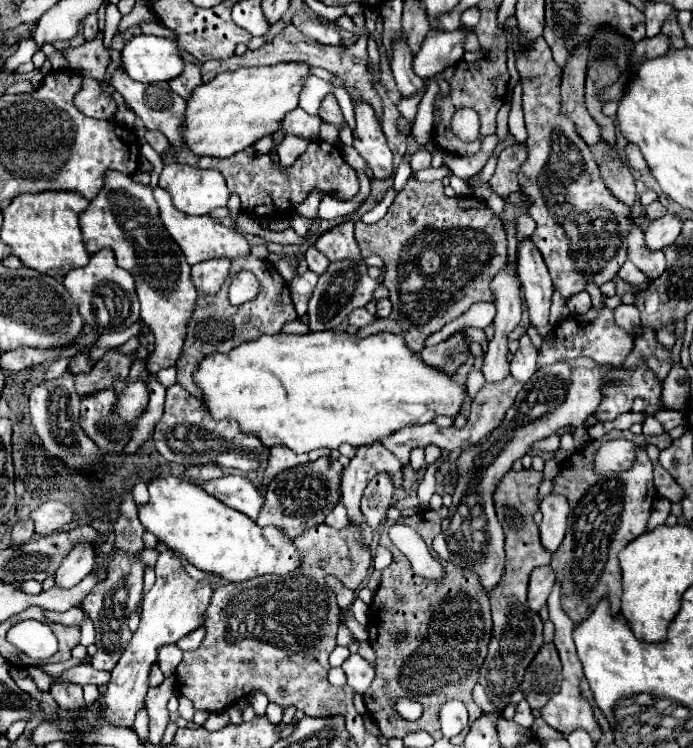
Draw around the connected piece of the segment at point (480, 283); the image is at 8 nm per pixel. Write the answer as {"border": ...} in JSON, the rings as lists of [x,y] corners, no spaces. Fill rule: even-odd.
{"border":[[[410,178],[410,180],[406,182],[404,190],[400,190],[398,196],[394,198],[394,202],[392,202],[392,206],[388,208],[386,216],[384,216],[380,222],[370,224],[370,226],[366,226],[366,224],[362,224],[362,222],[356,222],[354,236],[356,236],[356,242],[358,242],[358,248],[360,248],[362,256],[376,254],[376,256],[380,256],[380,258],[384,260],[384,264],[386,264],[384,286],[390,290],[390,302],[392,302],[392,314],[390,314],[388,318],[376,318],[370,326],[362,328],[362,330],[358,332],[358,336],[370,336],[370,334],[378,334],[378,332],[396,332],[396,334],[402,334],[402,336],[404,336],[408,348],[412,348],[414,352],[420,352],[420,350],[424,348],[424,340],[426,340],[430,334],[442,330],[442,328],[444,328],[448,322],[452,322],[456,316],[464,314],[474,302],[490,302],[490,300],[492,300],[490,280],[492,280],[492,276],[498,272],[498,268],[504,268],[504,264],[508,262],[508,254],[506,254],[506,232],[504,232],[504,228],[502,228],[500,218],[498,218],[482,200],[478,200],[478,198],[472,198],[472,196],[468,196],[468,198],[448,198],[448,196],[444,194],[444,186],[438,184],[438,180],[436,180],[436,182],[418,182],[418,180]]]}

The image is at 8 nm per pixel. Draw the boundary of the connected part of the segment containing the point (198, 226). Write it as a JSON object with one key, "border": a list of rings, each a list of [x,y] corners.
{"border":[[[160,186],[154,188],[154,198],[160,204],[160,218],[164,220],[164,226],[168,228],[168,232],[176,240],[176,244],[184,250],[184,256],[190,266],[210,260],[210,258],[230,258],[232,260],[232,258],[250,254],[248,240],[236,228],[226,228],[226,226],[218,224],[216,220],[212,220],[210,216],[188,216],[188,214],[176,210],[168,192],[164,192]]]}

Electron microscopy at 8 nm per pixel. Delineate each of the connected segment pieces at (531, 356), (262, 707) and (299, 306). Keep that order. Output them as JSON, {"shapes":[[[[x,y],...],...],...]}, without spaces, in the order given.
{"shapes":[[[[524,334],[518,342],[520,342],[520,348],[518,348],[518,352],[514,354],[514,358],[510,362],[510,370],[512,370],[512,376],[516,376],[516,380],[526,382],[536,372],[538,348],[532,344],[528,334]]],[[[254,692],[254,694],[250,696],[250,704],[252,704],[256,716],[264,716],[264,714],[266,714],[266,706],[268,706],[268,698],[266,698],[266,694],[262,694],[262,692]]],[[[306,272],[304,276],[296,276],[288,288],[292,292],[292,300],[294,300],[294,306],[296,306],[296,312],[298,316],[304,316],[306,310],[308,310],[308,300],[316,288],[316,282],[318,282],[318,276],[314,272]]]]}

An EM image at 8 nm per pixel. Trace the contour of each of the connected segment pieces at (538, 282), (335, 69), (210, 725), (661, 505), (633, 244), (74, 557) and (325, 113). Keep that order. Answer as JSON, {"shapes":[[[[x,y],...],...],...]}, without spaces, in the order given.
{"shapes":[[[[530,242],[518,244],[518,276],[522,290],[528,302],[530,322],[538,328],[542,338],[552,336],[552,326],[548,324],[550,314],[550,296],[552,296],[552,278],[540,256],[540,250]]],[[[288,24],[280,34],[276,34],[270,42],[266,42],[262,48],[258,50],[246,50],[244,56],[232,56],[226,60],[208,60],[200,66],[202,70],[202,80],[208,82],[212,80],[216,74],[226,72],[226,70],[238,70],[240,66],[264,66],[264,64],[278,64],[278,62],[296,62],[296,60],[304,60],[312,66],[324,68],[336,76],[340,76],[346,84],[346,90],[350,94],[352,104],[360,104],[366,102],[374,108],[378,122],[382,122],[382,100],[376,92],[376,88],[370,84],[370,76],[368,76],[368,54],[366,54],[366,38],[360,38],[356,44],[352,44],[350,48],[346,46],[324,46],[318,41],[300,34],[298,28],[294,28],[292,24]]],[[[222,710],[222,712],[212,712],[212,714],[208,716],[208,720],[206,720],[204,728],[214,732],[214,730],[220,730],[220,728],[224,728],[228,722],[230,722],[230,718],[228,718],[228,712],[226,712],[226,710]]],[[[656,500],[654,508],[652,508],[652,516],[648,520],[648,530],[664,524],[666,518],[668,518],[668,514],[670,514],[670,504],[666,500]]],[[[634,224],[632,232],[628,234],[628,260],[642,270],[650,280],[660,278],[660,274],[666,270],[666,260],[662,250],[648,250],[644,242],[642,230]]],[[[92,542],[74,544],[70,554],[62,560],[60,568],[56,570],[56,586],[72,588],[84,576],[88,576],[96,566],[96,552]]],[[[326,94],[322,104],[320,104],[320,110],[318,110],[318,116],[328,122],[328,124],[334,124],[336,128],[342,128],[344,126],[344,116],[342,116],[342,110],[338,106],[338,100],[334,98],[334,94]]]]}

